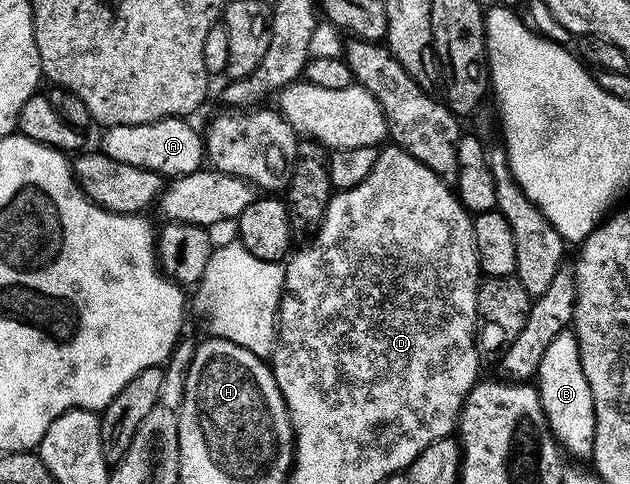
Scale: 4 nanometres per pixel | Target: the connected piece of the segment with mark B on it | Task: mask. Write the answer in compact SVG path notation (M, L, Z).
M570 328L563 329L561 335L557 335L557 339L553 339L553 343L549 343L545 356L541 358L541 367L537 374L537 388L541 407L547 416L547 427L558 441L560 449L571 459L579 459L575 457L590 458L595 438L593 391L589 391L589 379L585 379L585 371L581 371L581 351L574 332Z

